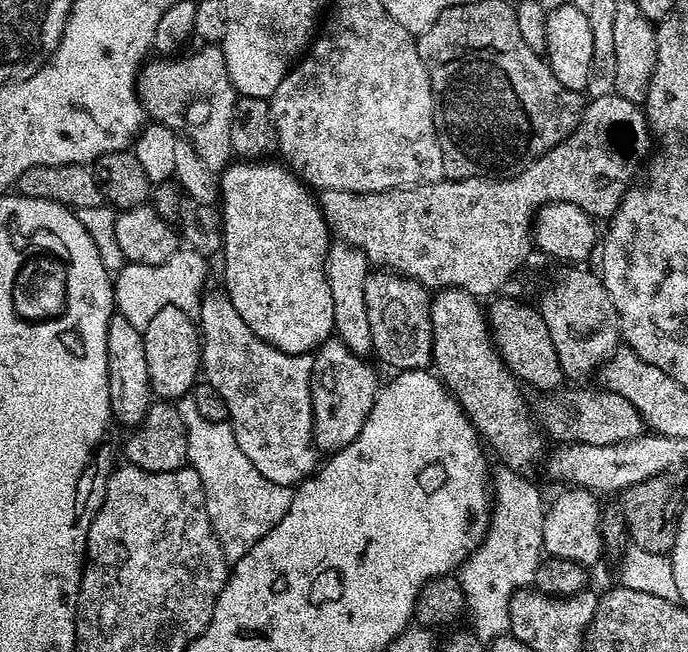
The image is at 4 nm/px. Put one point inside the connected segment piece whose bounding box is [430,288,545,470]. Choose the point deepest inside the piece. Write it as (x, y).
(464, 356)

